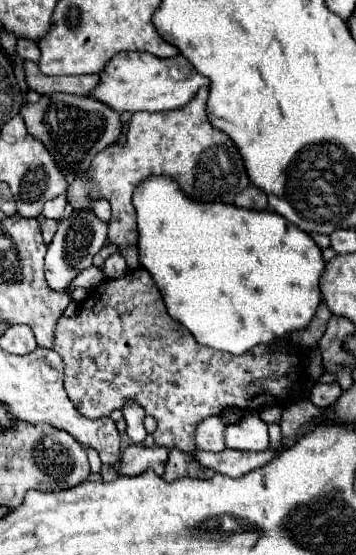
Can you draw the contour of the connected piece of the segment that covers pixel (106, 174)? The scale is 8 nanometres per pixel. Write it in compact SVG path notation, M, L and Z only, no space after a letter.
M203 87L183 109L169 113L133 113L125 145L109 145L95 155L83 179L87 181L93 199L103 197L111 203L113 217L109 221L109 241L113 245L123 249L137 245L139 235L133 193L147 177L165 175L175 179L181 191L193 201L221 201L229 205L235 195L249 185L249 177L233 141L227 135L221 135L221 131L215 131L207 119L207 95L209 91Z

